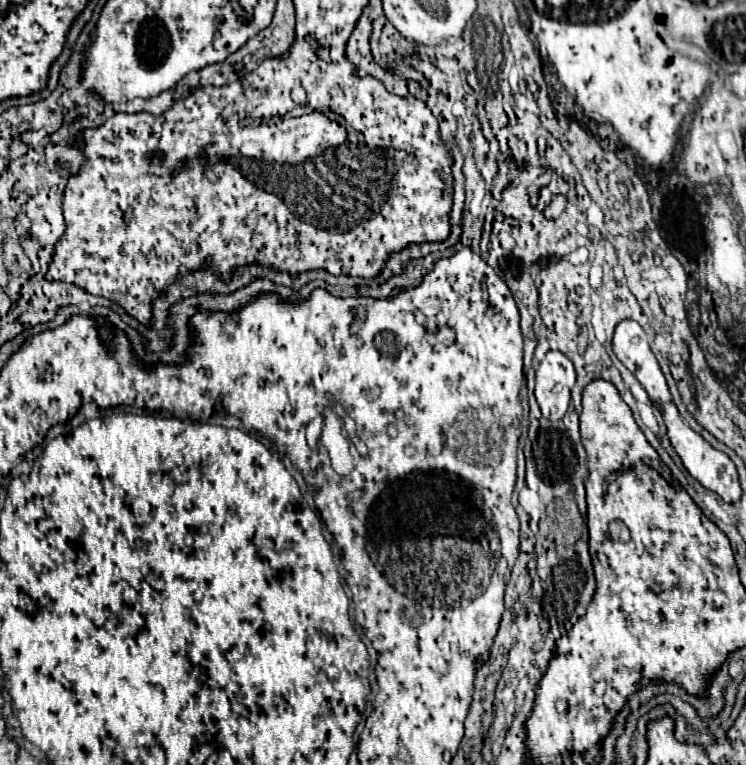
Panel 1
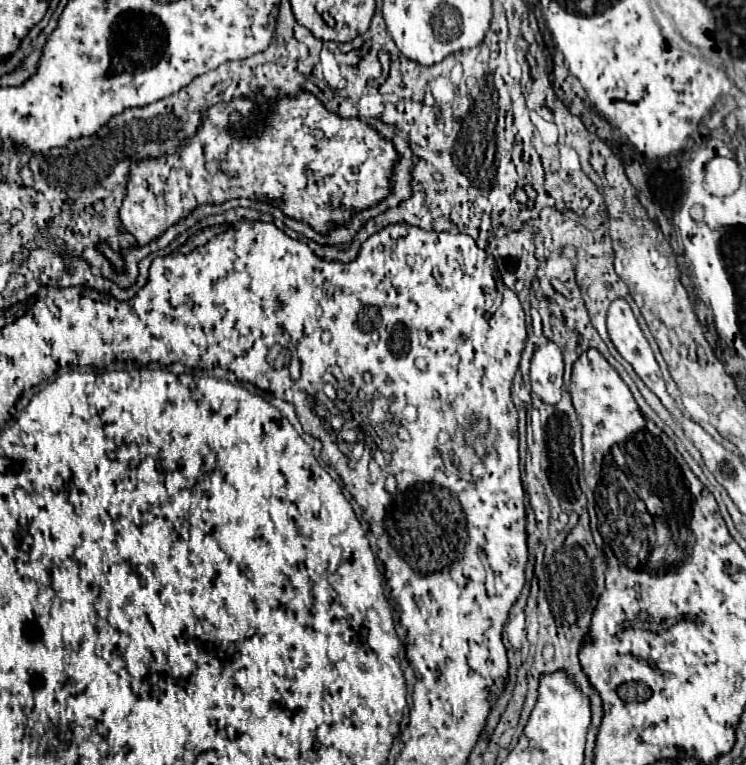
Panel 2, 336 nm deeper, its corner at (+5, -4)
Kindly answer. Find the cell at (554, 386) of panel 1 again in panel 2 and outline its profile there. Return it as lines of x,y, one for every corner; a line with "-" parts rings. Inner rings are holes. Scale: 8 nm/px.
546,343
540,347
530,365
530,383
532,391
548,405
556,405
562,395
562,351
556,343

